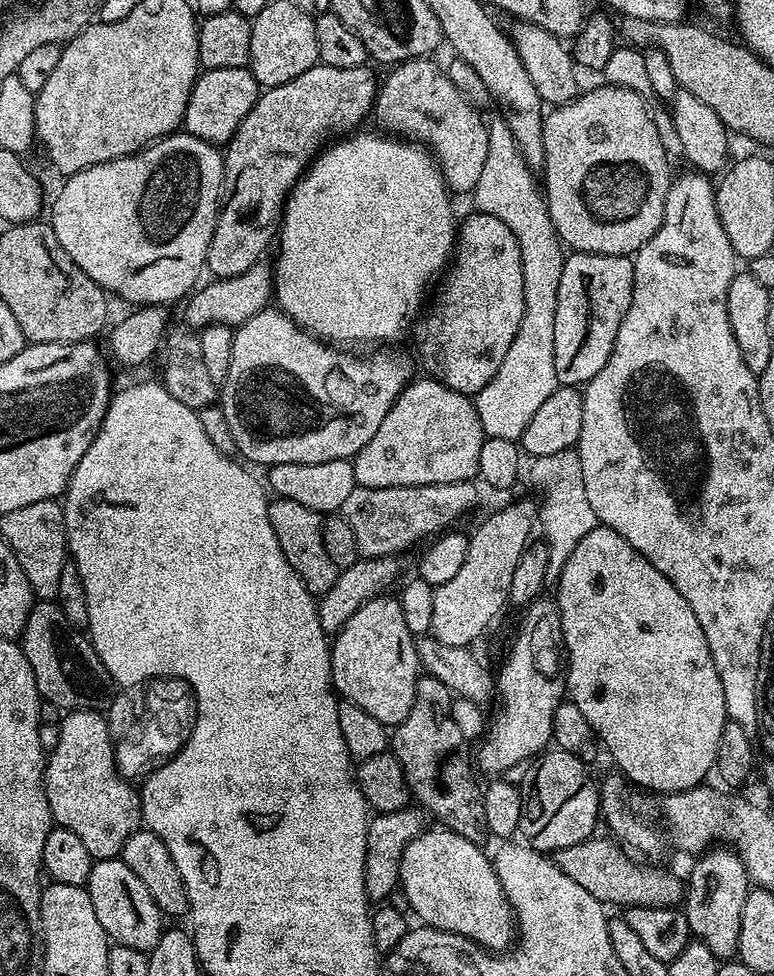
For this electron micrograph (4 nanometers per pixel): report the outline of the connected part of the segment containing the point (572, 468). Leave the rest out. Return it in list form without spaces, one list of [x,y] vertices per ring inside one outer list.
[[[575,449],[535,457],[531,463],[530,478],[542,492],[538,506],[538,526],[542,528],[542,538],[547,545],[547,581],[554,582],[559,579],[562,567],[574,552],[574,547],[598,526],[598,521],[587,501],[580,456]]]

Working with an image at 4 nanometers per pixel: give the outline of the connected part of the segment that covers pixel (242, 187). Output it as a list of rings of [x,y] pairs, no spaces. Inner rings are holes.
[[[319,63],[306,70],[306,74],[298,74],[298,78],[290,78],[290,82],[282,82],[282,86],[265,88],[261,91],[250,114],[242,118],[242,126],[234,130],[234,134],[223,149],[222,203],[220,211],[216,214],[216,225],[214,234],[210,238],[206,265],[207,271],[209,273],[212,271],[211,275],[215,279],[238,278],[238,274],[246,274],[246,270],[250,270],[265,259],[264,251],[268,247],[269,249],[273,247],[274,237],[278,232],[278,218],[284,214],[284,202],[292,187],[304,175],[305,168],[325,147],[329,138],[336,138],[359,129],[360,123],[373,111],[378,95],[378,76],[375,76],[370,69],[371,67],[368,66],[339,68]]]

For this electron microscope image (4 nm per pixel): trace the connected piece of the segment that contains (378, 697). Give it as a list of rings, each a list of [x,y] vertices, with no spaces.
[[[392,594],[375,596],[370,602],[358,606],[354,614],[335,633],[331,641],[332,649],[332,686],[347,703],[358,706],[378,718],[385,726],[395,726],[410,714],[416,697],[416,682],[421,675],[420,659],[416,653],[414,634],[406,626],[399,599]]]

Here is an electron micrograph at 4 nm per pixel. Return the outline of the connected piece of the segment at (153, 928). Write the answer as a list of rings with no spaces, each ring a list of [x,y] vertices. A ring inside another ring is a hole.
[[[118,858],[98,860],[93,863],[86,887],[90,902],[94,902],[94,914],[98,914],[98,922],[102,922],[102,930],[109,941],[151,953],[154,945],[160,941],[162,913],[154,898],[150,898],[150,890],[142,886],[138,874],[134,874],[134,870],[130,870],[130,866]]]

